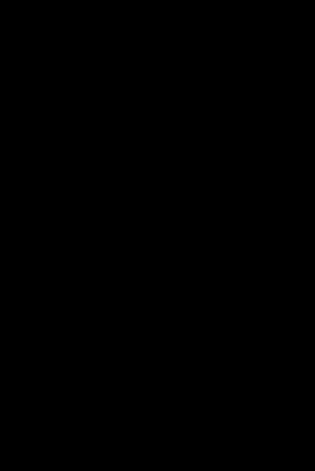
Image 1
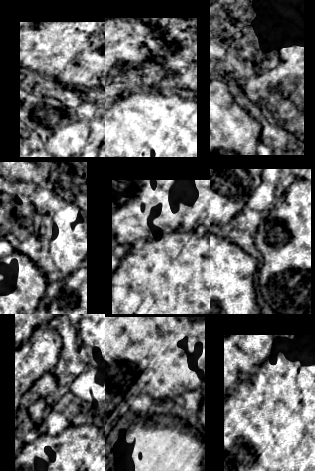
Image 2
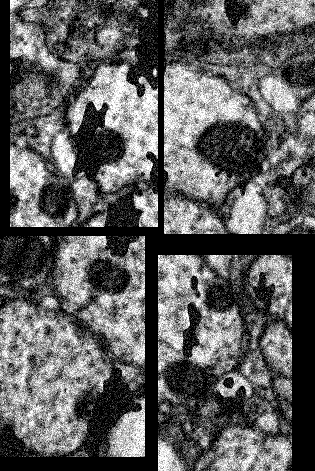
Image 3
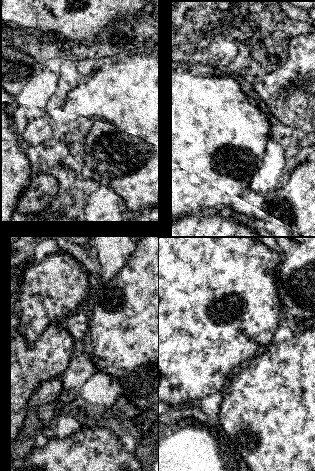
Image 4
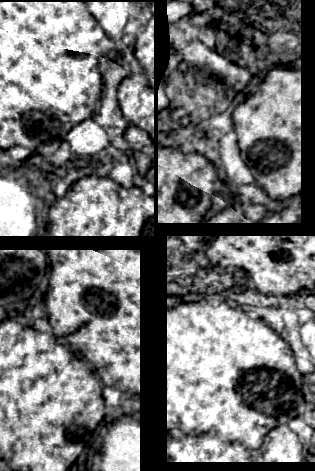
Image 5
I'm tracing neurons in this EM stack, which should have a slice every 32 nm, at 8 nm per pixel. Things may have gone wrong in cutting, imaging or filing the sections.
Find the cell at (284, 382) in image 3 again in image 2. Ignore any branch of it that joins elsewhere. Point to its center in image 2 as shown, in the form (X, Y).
(44, 388)

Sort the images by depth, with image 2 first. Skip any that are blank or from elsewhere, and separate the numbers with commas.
2, 5, 4, 3

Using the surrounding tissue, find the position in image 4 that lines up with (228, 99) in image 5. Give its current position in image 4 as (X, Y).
(275, 108)

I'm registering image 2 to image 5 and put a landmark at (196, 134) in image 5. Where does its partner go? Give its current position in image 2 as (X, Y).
(296, 146)

